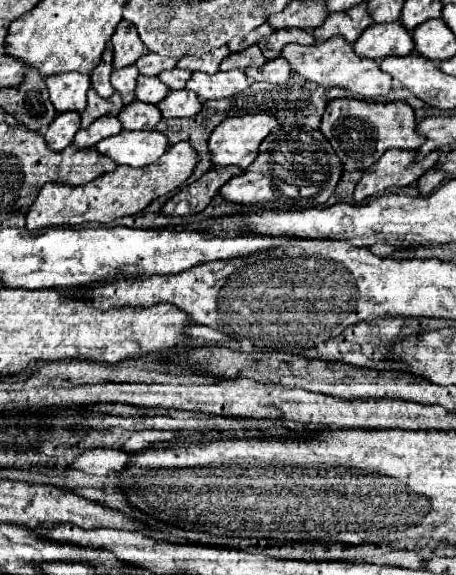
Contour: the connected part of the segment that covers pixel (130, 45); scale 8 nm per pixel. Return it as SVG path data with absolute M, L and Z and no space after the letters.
M122 20L112 34L112 50L114 50L114 68L132 66L140 56L148 54L146 44L140 40L134 24Z

